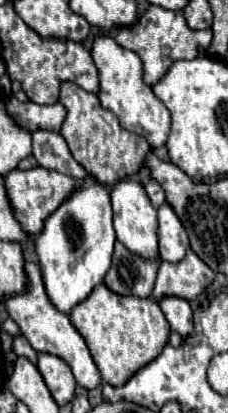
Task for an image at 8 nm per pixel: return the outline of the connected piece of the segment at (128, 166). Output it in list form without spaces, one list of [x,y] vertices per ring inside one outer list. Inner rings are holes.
[[[62,83],[60,85],[60,99],[66,107],[66,119],[62,123],[60,135],[66,139],[72,157],[102,185],[114,185],[116,179],[124,179],[130,175],[136,175],[142,167],[146,157],[152,153],[152,147],[148,141],[136,133],[130,133],[118,125],[118,119],[100,105],[98,97],[94,93],[84,91],[76,83]]]

